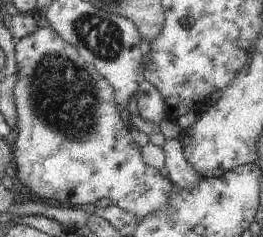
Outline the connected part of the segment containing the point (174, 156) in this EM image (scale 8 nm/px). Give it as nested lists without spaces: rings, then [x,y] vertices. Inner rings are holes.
[[[168,138],[162,149],[166,156],[165,166],[170,181],[187,190],[196,189],[202,176],[187,162],[180,141]]]

